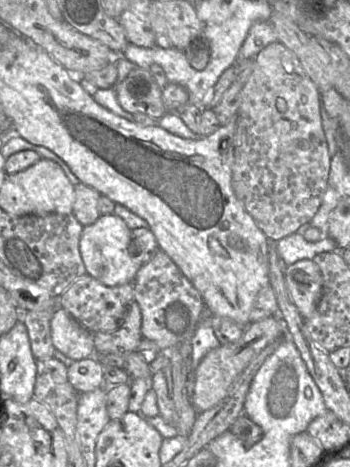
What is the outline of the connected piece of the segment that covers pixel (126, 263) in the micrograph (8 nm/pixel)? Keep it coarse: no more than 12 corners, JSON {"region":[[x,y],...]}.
{"region":[[114,214],[84,227],[86,274],[109,287],[134,282],[131,231]]}

